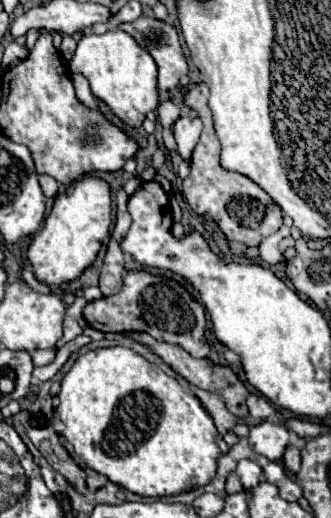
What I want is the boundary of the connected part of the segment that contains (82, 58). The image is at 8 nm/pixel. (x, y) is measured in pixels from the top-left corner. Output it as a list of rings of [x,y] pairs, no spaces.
[[[112,30],[104,34],[86,32],[76,46],[76,54],[70,62],[72,74],[82,74],[88,78],[92,94],[100,98],[126,126],[138,128],[146,120],[146,114],[158,108],[158,88],[156,88],[156,62],[142,50],[132,36],[122,30]]]

